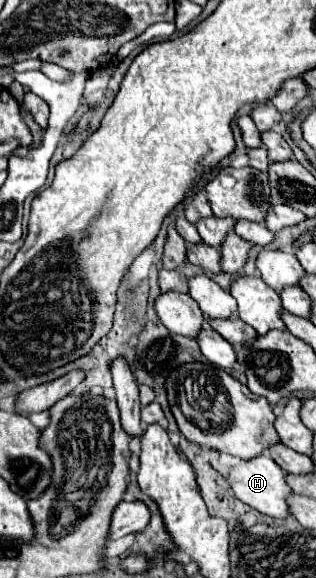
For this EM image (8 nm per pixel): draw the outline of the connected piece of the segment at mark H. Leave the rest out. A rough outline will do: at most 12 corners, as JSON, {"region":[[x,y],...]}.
{"region":[[268,454],[226,476],[236,498],[286,518],[292,492]]}

